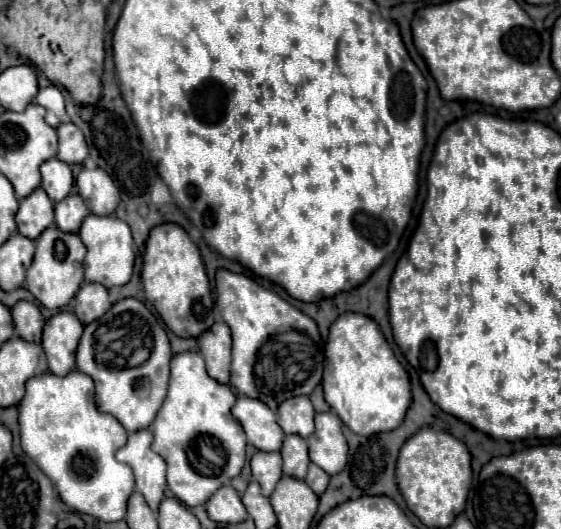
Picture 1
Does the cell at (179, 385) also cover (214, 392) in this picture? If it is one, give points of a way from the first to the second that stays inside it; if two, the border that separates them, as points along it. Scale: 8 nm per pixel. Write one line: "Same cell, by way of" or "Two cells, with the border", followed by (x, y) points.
Same cell, by way of (197, 391)

